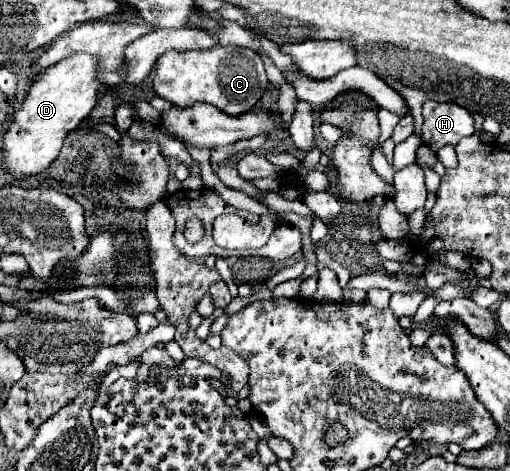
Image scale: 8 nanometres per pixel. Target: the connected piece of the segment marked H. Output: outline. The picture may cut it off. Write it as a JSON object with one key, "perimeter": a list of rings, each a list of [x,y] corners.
{"perimeter":[[[426,101],[422,105],[422,141],[436,153],[444,145],[458,145],[462,137],[468,137],[474,133],[474,117],[460,105],[456,103],[436,103],[436,101]]]}

